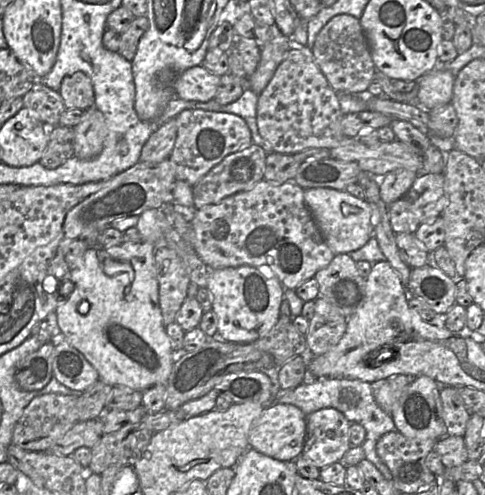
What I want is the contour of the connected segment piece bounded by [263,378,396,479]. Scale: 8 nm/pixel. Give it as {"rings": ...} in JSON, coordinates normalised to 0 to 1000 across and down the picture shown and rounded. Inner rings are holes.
{"rings":[[[654,764],[652,768],[629,770],[604,786],[577,790],[573,800],[555,812],[555,818],[542,818],[555,822],[567,814],[606,818],[621,826],[629,838],[662,824],[691,824],[724,855],[746,859],[755,871],[753,889],[744,899],[753,915],[753,927],[769,935],[796,968],[808,968],[802,947],[777,917],[775,895],[792,877],[816,871],[816,863],[806,838],[790,830],[777,816],[767,776],[740,766]]]}

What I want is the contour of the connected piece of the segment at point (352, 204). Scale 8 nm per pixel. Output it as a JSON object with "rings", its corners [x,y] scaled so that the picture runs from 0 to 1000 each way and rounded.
{"rings":[[[656,378],[627,382],[627,404],[668,485],[691,515],[742,503],[771,473],[767,416],[753,402],[734,400],[711,384]]]}

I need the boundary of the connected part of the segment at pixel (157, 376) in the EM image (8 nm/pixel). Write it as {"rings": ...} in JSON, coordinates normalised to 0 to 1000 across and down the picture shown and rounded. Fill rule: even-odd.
{"rings":[[[301,487],[252,491],[225,501],[184,499],[171,531],[144,547],[144,566],[155,578],[151,590],[126,602],[111,628],[128,685],[173,717],[200,747],[206,770],[231,782],[260,780],[295,792],[315,778],[342,776],[363,727],[328,614],[320,503],[313,491]]]}

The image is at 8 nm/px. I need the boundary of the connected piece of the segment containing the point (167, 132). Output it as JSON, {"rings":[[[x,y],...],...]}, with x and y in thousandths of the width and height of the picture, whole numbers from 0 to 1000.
{"rings":[[[351,238],[311,271],[293,299],[287,325],[328,329],[338,321],[348,319],[363,277],[365,248],[361,238]]]}

